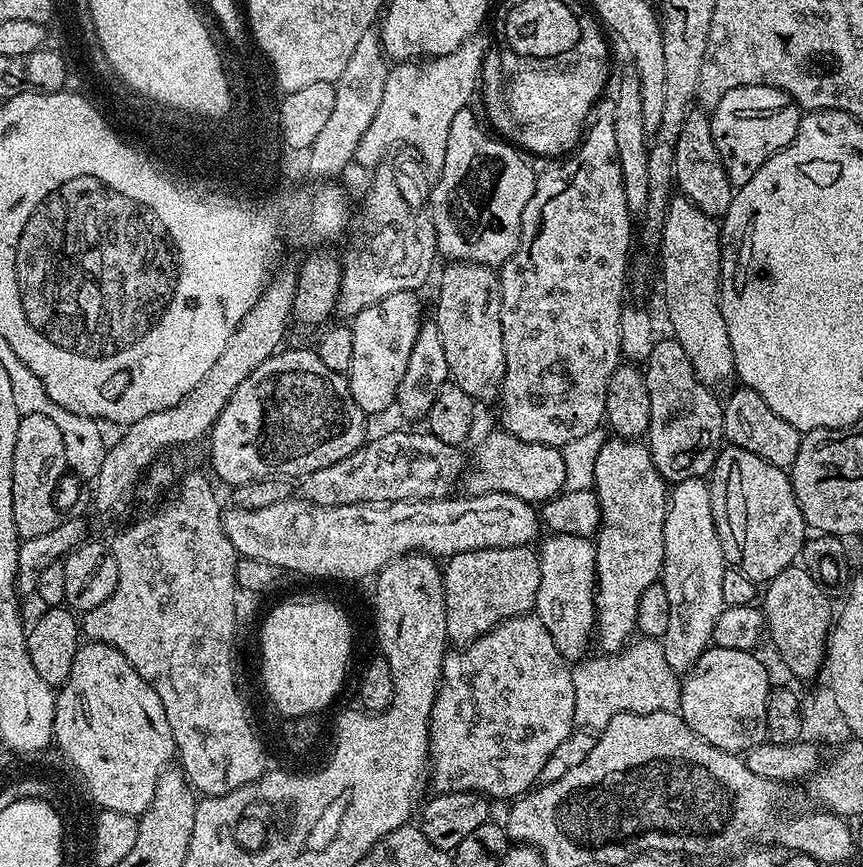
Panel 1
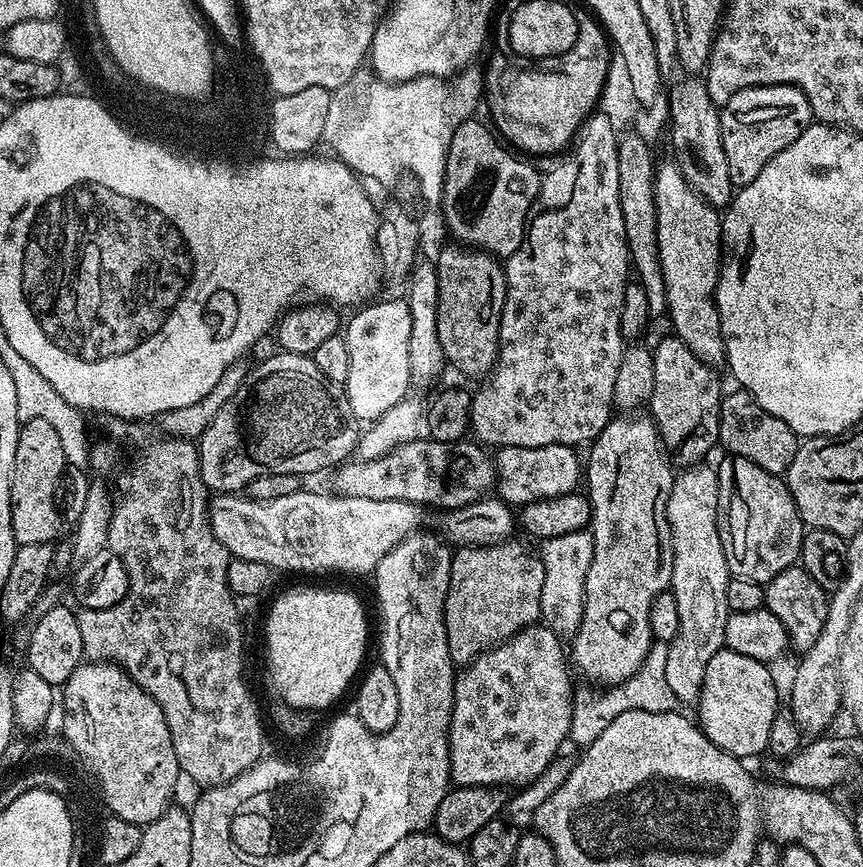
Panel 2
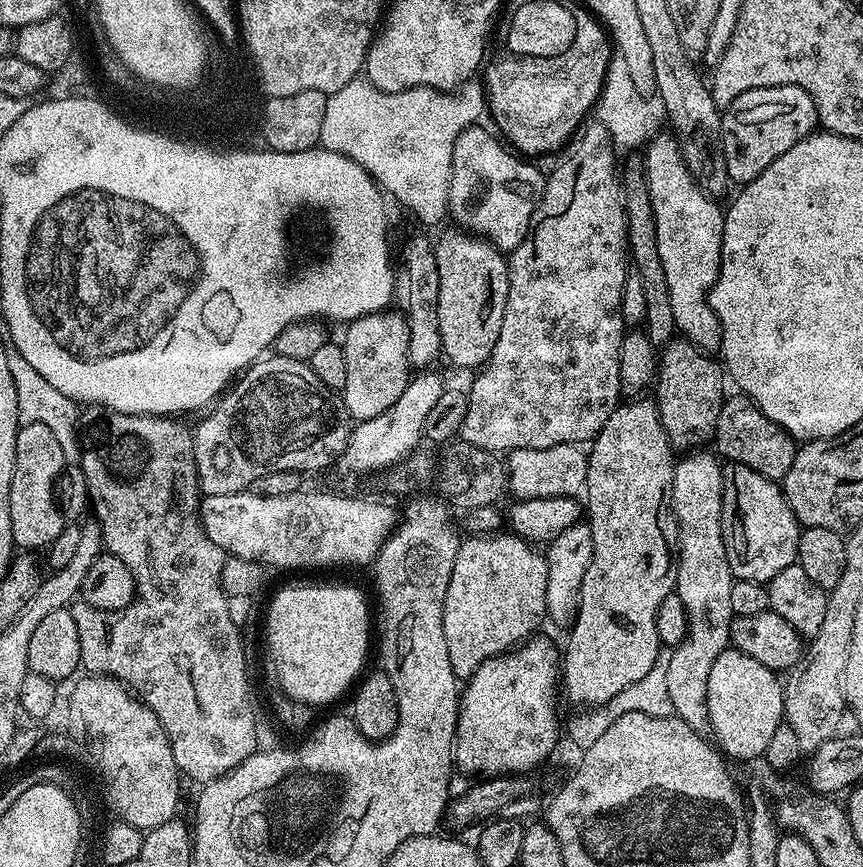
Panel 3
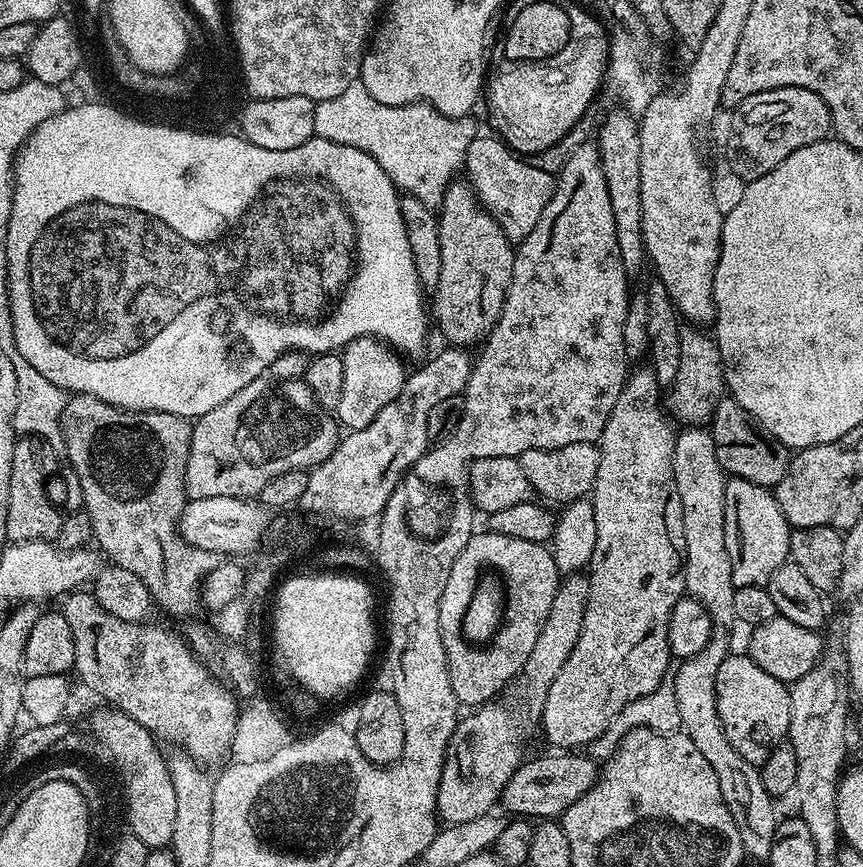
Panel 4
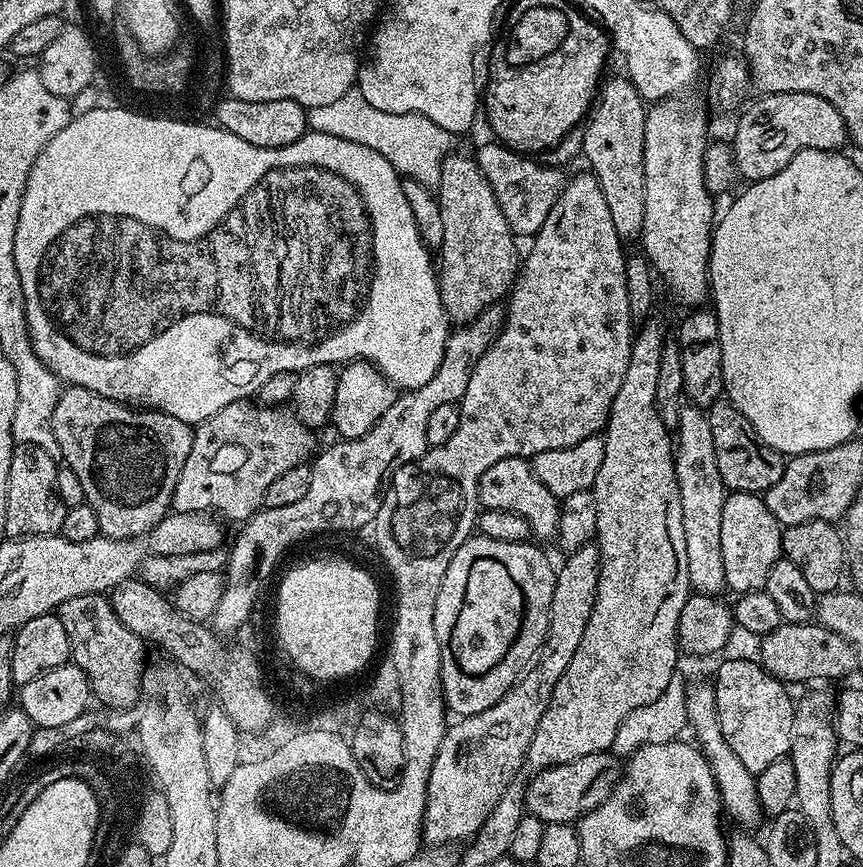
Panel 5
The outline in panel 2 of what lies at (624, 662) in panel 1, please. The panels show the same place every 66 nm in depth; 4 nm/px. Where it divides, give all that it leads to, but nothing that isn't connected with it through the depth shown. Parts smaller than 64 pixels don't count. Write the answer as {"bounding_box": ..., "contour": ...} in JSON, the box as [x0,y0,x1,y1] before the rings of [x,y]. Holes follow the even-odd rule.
{"bounding_box":[571,641,678,740],"contour":[[[655,641],[650,651],[648,651],[644,664],[630,679],[615,685],[613,689],[590,689],[596,692],[590,690],[580,691],[579,689],[573,697],[571,735],[591,740],[609,725],[613,717],[630,709],[648,710],[651,713],[675,711],[678,705],[674,698],[674,692],[670,690],[670,686],[667,685],[666,681],[667,653],[668,644],[665,641]]]}

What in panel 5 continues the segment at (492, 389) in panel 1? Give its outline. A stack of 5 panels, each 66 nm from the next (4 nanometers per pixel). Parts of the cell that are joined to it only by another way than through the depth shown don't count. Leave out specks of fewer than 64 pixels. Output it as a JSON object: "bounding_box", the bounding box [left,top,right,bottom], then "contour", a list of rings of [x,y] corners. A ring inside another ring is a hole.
{"bounding_box":[438,154,522,326],"contour":[[[449,154],[445,158],[440,175],[438,199],[442,210],[442,242],[438,245],[438,279],[442,306],[449,321],[459,326],[470,323],[478,318],[478,314],[482,314],[482,310],[492,304],[500,304],[509,295],[512,285],[518,279],[522,256],[516,253],[517,237],[506,222],[506,214],[502,214],[502,206],[498,206],[498,198],[494,198],[494,190],[484,177],[484,171],[471,155],[456,155]]]}

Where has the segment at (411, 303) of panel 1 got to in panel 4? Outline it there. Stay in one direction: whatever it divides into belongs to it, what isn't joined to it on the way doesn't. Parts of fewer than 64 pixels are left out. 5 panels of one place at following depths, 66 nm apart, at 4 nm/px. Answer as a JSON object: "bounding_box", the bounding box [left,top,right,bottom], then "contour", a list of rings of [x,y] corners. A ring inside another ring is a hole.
{"bounding_box":[334,336,406,430],"contour":[[[370,336],[350,342],[342,349],[342,355],[342,398],[338,398],[338,406],[334,410],[335,419],[343,427],[345,424],[348,430],[370,426],[370,422],[378,418],[378,410],[382,410],[382,406],[390,406],[390,402],[402,394],[406,379],[405,361],[391,347]]]}

